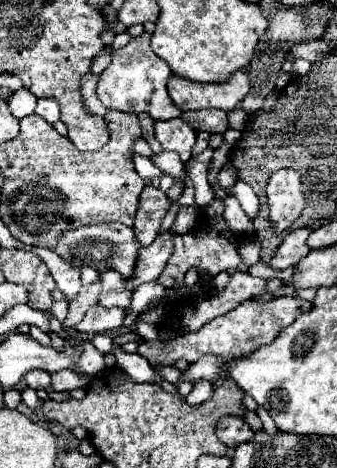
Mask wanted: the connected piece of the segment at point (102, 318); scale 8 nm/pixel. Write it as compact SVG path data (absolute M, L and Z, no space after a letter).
M93 305L85 313L83 321L75 327L75 331L81 335L95 335L95 333L105 333L109 329L119 329L123 325L123 317L125 313L117 307L105 309L101 305Z

